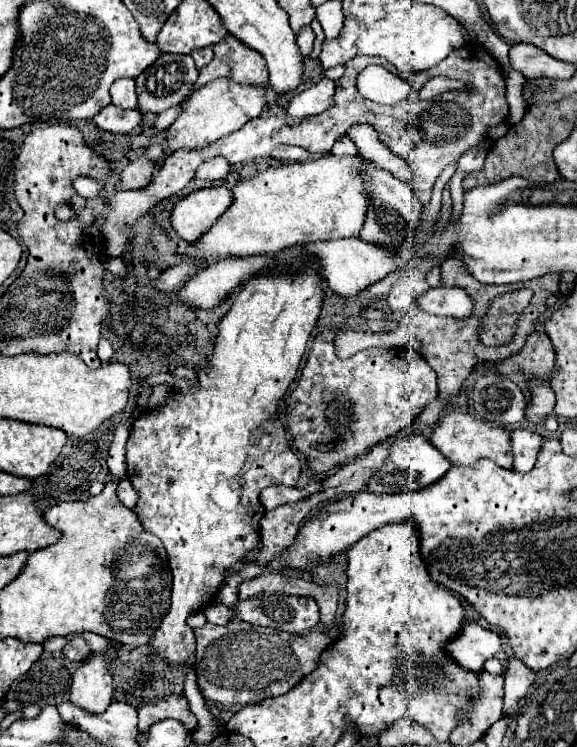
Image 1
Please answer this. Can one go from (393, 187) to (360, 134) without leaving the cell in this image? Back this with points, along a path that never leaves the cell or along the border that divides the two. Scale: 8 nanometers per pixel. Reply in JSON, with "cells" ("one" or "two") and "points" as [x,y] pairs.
{"cells":"two","points":[[363,157],[373,161],[378,167],[389,171],[392,175],[398,177],[400,181],[406,183]]}

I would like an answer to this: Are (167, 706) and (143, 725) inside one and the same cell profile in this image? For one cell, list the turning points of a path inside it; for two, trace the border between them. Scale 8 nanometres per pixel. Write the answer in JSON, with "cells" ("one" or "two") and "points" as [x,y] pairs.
{"cells":"one","points":[[149,709]]}

